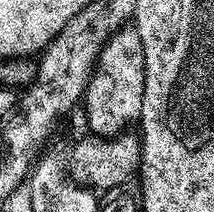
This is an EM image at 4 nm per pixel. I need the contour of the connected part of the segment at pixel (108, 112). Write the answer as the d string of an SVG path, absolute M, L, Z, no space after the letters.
M132 27L117 29L98 52L90 82L86 85L86 125L96 137L113 137L125 130L142 116L144 99L144 47L140 47L140 35Z

